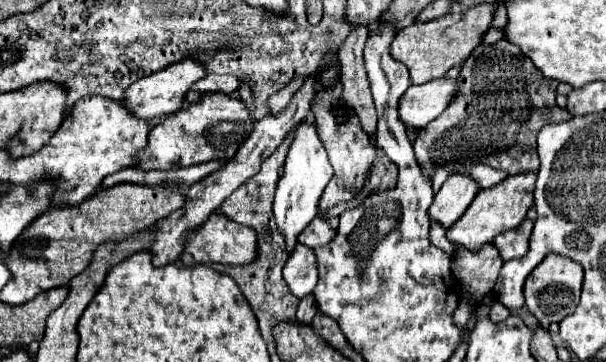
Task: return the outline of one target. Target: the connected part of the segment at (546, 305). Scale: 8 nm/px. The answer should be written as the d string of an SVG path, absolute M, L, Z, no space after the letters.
M548 255L526 279L524 295L526 295L526 307L532 311L532 315L540 321L542 327L548 329L550 323L560 323L566 315L570 315L578 301L580 301L580 287L582 287L584 269L580 263L566 259L562 255Z

